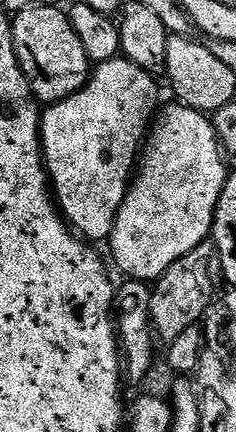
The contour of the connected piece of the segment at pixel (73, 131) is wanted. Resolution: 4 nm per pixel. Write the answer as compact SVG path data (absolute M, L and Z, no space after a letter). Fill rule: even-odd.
M126 59L108 60L91 69L88 83L70 98L51 105L40 122L40 146L54 199L67 223L85 241L107 241L114 230L118 210L128 193L142 145L154 123L160 104L157 77Z

